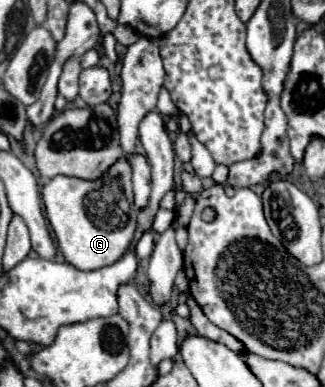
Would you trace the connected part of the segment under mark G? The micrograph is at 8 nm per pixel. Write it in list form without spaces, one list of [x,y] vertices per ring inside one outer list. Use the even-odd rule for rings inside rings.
[[[120,157],[104,177],[94,181],[56,175],[42,187],[42,199],[58,247],[64,259],[74,267],[92,271],[112,265],[134,245],[138,209],[132,197],[132,167],[126,157]]]

